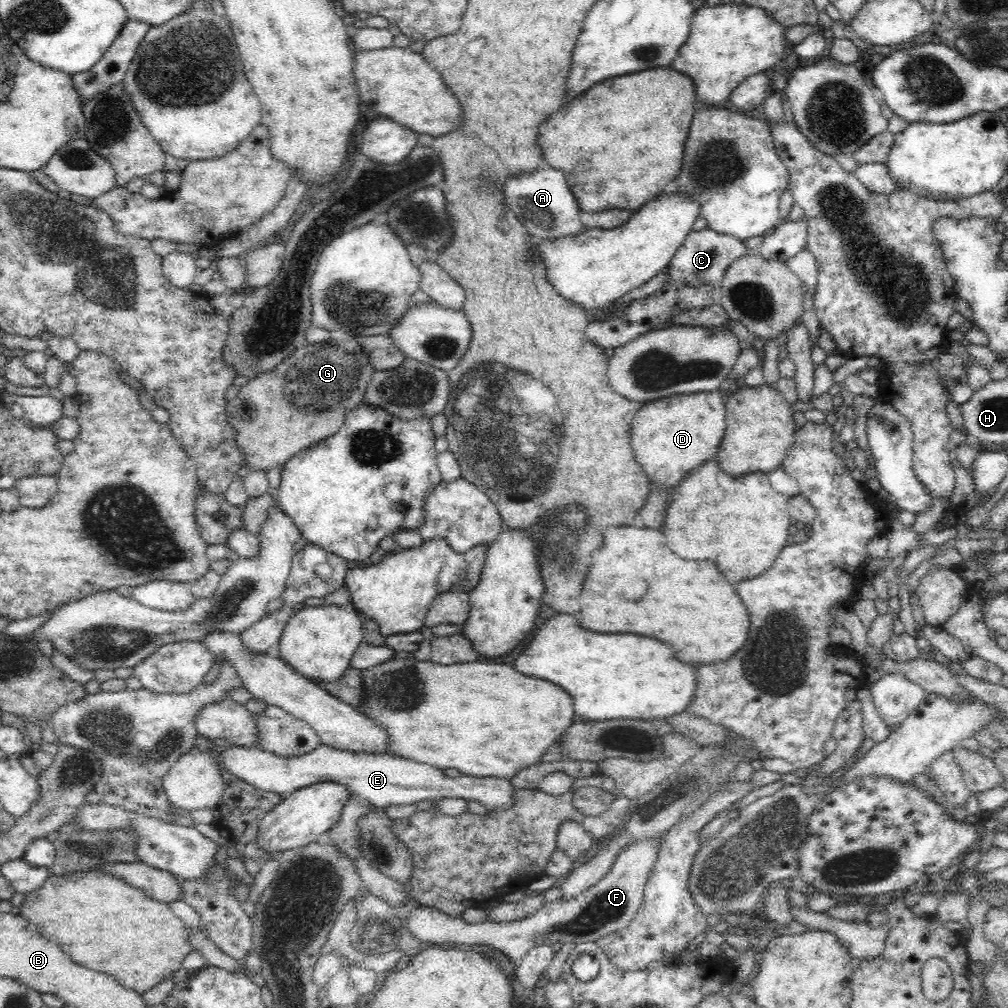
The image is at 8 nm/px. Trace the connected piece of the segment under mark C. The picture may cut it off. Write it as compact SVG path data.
M706 227L698 231L690 231L682 246L678 247L674 258L670 260L667 270L666 283L686 283L687 286L718 286L728 266L734 260L748 253L743 240L720 234Z

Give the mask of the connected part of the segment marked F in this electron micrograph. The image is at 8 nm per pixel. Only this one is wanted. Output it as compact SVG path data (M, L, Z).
M652 838L648 842L634 842L626 846L626 850L615 857L610 870L594 886L584 889L570 900L558 899L546 903L529 918L505 923L493 920L467 924L460 917L446 915L434 907L418 904L416 910L405 918L404 923L408 927L408 932L422 942L437 946L442 944L463 947L474 944L488 946L496 952L502 952L512 962L512 966L518 966L522 956L532 947L542 945L551 947L556 942L560 944L596 942L598 938L630 925L640 911L644 886L654 868L660 846L659 838Z

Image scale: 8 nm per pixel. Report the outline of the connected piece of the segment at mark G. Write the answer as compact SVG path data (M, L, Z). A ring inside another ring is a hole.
M358 338L343 342L328 339L322 343L307 342L272 371L259 374L241 386L235 398L227 402L226 416L234 428L235 440L244 453L246 465L250 470L265 471L283 466L301 450L336 434L344 424L346 413L363 402L365 390L375 372Z

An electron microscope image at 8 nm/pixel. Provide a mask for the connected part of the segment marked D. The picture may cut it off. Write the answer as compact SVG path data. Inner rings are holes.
M720 389L712 392L676 394L673 397L660 398L658 401L644 403L642 410L638 410L632 422L632 448L638 464L648 474L650 482L658 484L664 489L674 489L687 476L688 472L706 460L714 459L722 437L725 436L725 401L726 394Z

